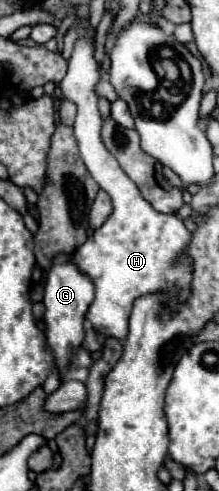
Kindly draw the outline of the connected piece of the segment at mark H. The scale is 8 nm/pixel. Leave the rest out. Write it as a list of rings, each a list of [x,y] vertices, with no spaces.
[[[81,37],[77,41],[75,51],[69,59],[67,75],[63,77],[59,87],[69,101],[77,103],[75,137],[79,143],[79,153],[91,177],[111,197],[113,213],[73,253],[73,263],[95,285],[95,299],[89,305],[87,319],[105,337],[117,337],[123,341],[127,337],[131,307],[137,297],[147,293],[157,293],[163,289],[177,289],[181,291],[181,299],[187,297],[191,267],[187,259],[183,259],[179,265],[175,265],[175,261],[185,251],[191,233],[187,231],[183,221],[177,219],[177,215],[165,215],[155,211],[143,199],[137,185],[119,167],[117,159],[105,149],[101,141],[103,119],[97,111],[97,95],[95,95],[95,83],[99,81],[99,73],[97,73],[97,61],[93,57],[93,51],[95,47],[87,37]]]

